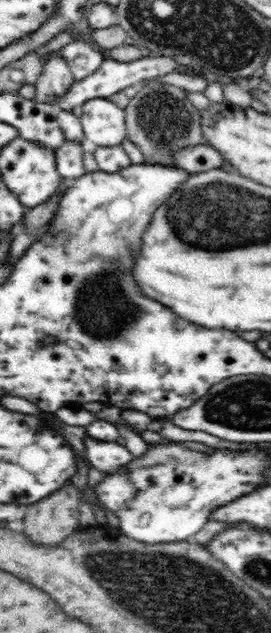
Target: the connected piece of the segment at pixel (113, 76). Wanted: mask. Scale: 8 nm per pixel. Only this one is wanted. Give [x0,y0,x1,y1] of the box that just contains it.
[50,57,180,111]

